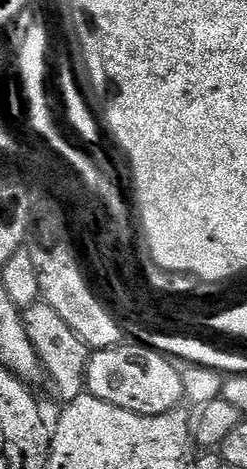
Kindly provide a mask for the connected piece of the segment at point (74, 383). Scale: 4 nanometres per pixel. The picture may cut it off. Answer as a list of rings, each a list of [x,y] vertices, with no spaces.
[[[46,301],[35,302],[23,307],[24,328],[30,344],[34,346],[34,352],[40,361],[40,369],[43,377],[48,377],[48,390],[60,401],[60,404],[73,402],[79,394],[85,393],[84,373],[88,367],[88,355],[90,347],[50,308]]]

